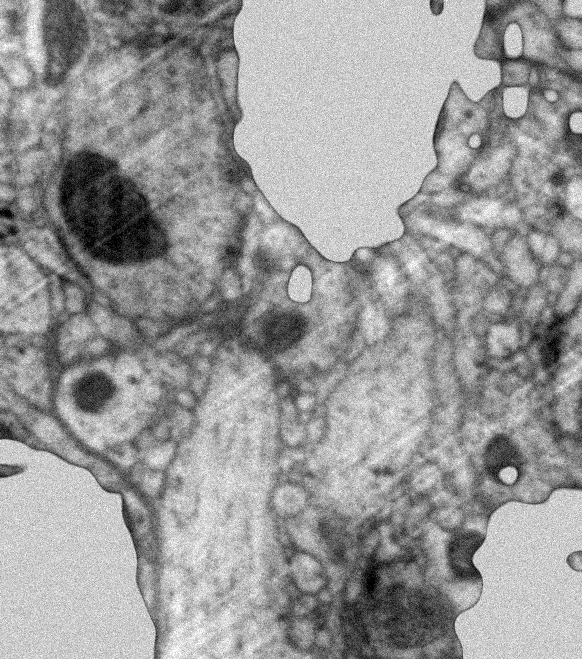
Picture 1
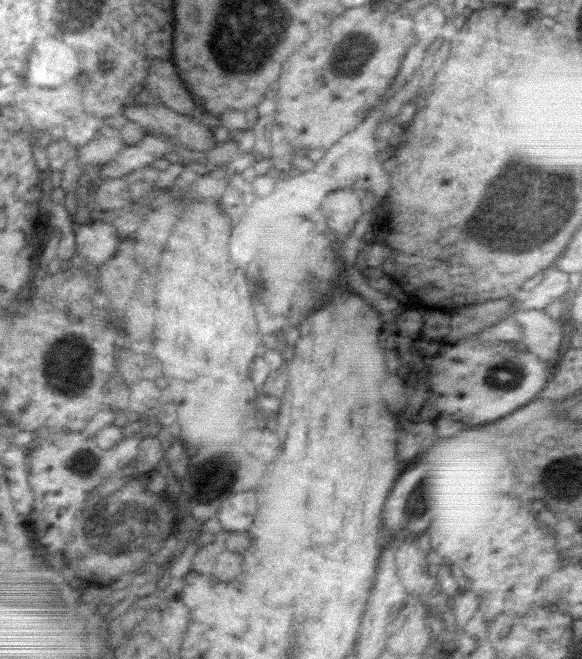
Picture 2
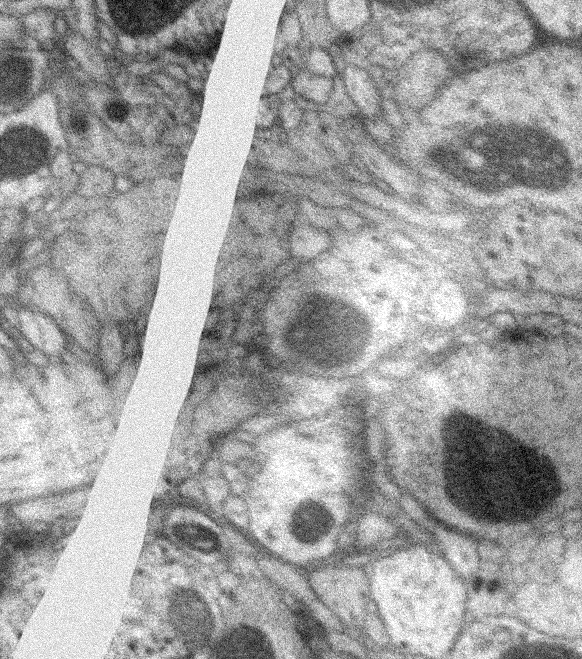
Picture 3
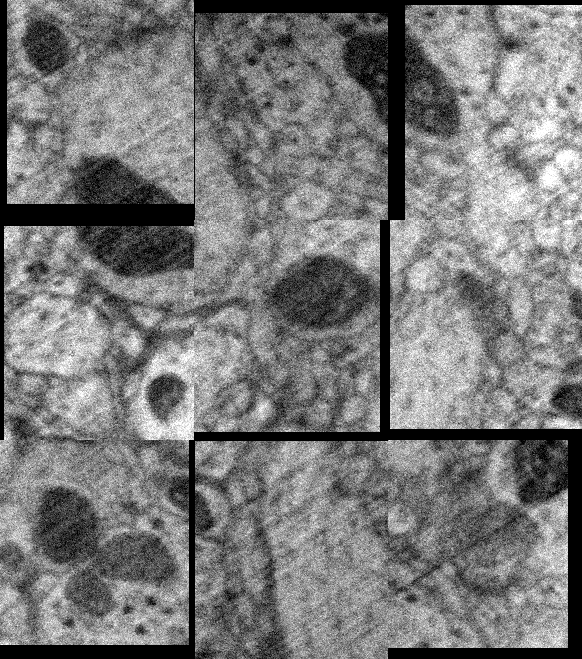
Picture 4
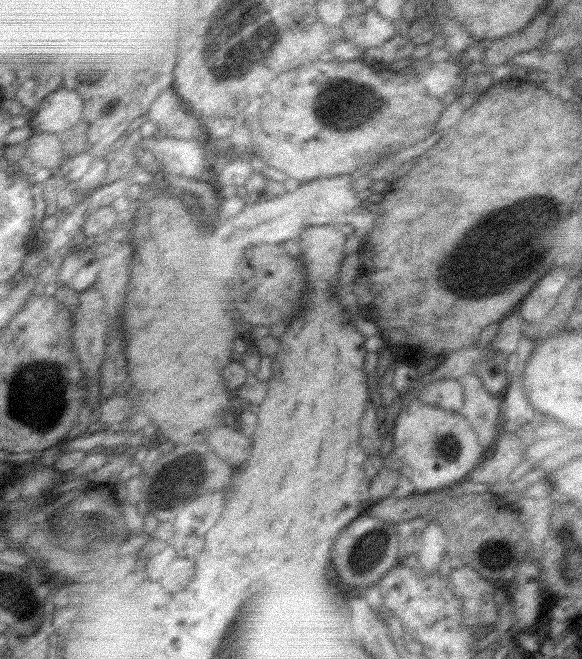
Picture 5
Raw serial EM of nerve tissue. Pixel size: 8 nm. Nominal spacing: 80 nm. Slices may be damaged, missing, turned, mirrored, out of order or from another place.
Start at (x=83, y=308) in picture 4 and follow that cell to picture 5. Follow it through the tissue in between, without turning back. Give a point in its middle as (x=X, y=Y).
(x=568, y=375)

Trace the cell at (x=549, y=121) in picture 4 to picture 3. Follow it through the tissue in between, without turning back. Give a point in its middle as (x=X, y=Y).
(x=360, y=89)

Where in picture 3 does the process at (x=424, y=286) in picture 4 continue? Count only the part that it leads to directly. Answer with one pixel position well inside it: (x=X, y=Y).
(x=305, y=242)

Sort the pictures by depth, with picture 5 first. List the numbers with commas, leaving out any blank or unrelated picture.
5, 2, 1, 3, 4

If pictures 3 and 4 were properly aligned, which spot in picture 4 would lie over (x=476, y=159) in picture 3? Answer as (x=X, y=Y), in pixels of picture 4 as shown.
(x=423, y=95)

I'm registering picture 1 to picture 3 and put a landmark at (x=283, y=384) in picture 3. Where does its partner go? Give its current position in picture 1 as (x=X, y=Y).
(x=238, y=365)

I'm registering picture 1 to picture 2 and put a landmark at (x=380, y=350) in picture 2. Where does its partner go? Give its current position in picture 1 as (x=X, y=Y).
(x=199, y=381)

